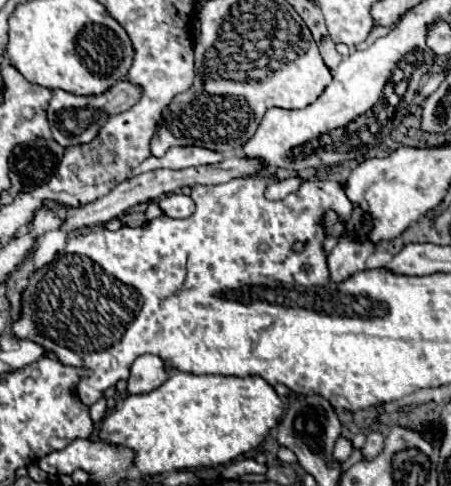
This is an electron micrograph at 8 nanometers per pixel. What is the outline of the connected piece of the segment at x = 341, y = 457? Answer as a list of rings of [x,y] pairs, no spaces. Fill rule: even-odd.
[[[339,436],[337,442],[335,442],[335,448],[333,448],[333,456],[335,456],[339,462],[345,462],[351,454],[353,454],[353,446],[351,446],[351,442],[349,442],[347,438]]]

